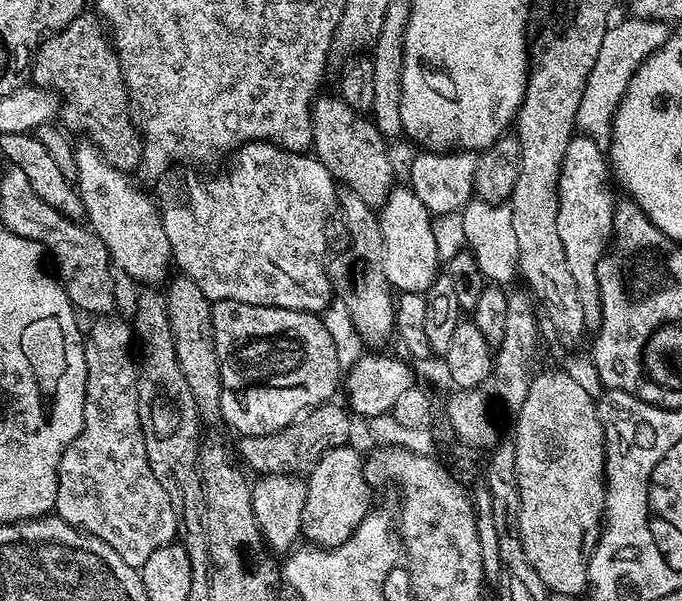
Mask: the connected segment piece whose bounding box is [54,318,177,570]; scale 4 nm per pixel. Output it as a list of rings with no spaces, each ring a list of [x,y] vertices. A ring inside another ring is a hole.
[[[100,318],[92,329],[87,329],[84,342],[86,354],[86,398],[84,399],[84,425],[60,459],[58,490],[56,491],[55,515],[81,532],[106,542],[126,562],[126,566],[139,570],[162,546],[177,539],[176,515],[170,502],[170,494],[162,490],[150,462],[146,458],[144,431],[138,418],[136,401],[136,373],[138,360],[134,355],[134,333],[127,323]]]

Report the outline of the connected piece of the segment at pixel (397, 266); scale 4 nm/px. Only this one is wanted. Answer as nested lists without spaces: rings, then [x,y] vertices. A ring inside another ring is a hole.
[[[395,185],[387,194],[386,201],[378,212],[379,229],[382,231],[384,248],[383,269],[387,281],[395,291],[408,293],[427,293],[440,274],[438,269],[438,246],[432,230],[432,215],[422,205],[407,185]]]

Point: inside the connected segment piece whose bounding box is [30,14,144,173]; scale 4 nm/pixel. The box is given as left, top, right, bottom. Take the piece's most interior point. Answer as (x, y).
(79, 63)

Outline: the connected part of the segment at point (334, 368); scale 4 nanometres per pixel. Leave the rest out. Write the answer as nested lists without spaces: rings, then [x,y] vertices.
[[[217,300],[212,306],[214,342],[220,363],[220,416],[241,437],[280,432],[305,412],[329,403],[342,384],[337,351],[323,319],[315,312],[299,312],[274,306],[250,306],[246,302]]]

